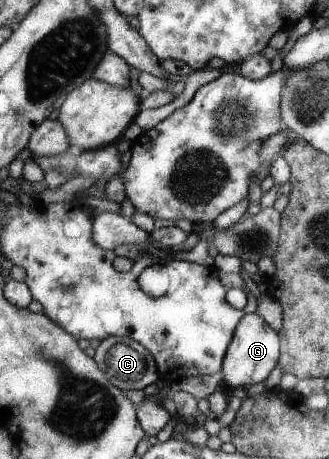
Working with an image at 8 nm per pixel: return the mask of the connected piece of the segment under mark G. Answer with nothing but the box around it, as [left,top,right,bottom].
[220,311,280,389]

